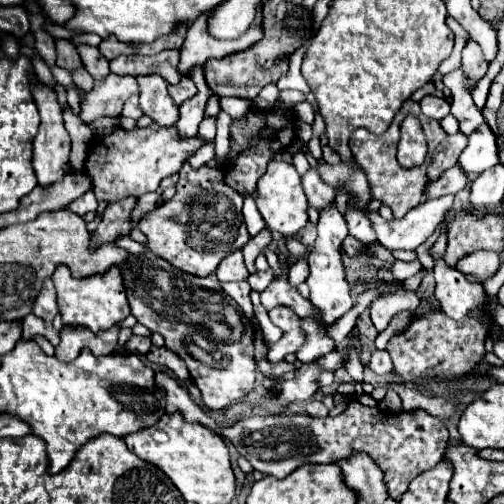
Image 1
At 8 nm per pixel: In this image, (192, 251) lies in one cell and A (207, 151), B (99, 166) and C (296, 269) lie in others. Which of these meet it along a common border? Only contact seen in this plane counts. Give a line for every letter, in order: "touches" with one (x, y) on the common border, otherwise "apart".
A: touches (194, 166)
B: touches (181, 166)
C: apart

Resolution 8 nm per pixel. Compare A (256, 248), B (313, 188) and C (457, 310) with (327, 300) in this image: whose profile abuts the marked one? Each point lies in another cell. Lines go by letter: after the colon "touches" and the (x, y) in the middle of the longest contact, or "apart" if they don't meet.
A: apart
B: touches (326, 206)
C: apart

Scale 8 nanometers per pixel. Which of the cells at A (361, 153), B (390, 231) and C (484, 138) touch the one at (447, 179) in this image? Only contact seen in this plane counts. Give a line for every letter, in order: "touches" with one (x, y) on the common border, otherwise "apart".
A: touches (422, 191)
B: touches (439, 197)
C: touches (461, 170)

